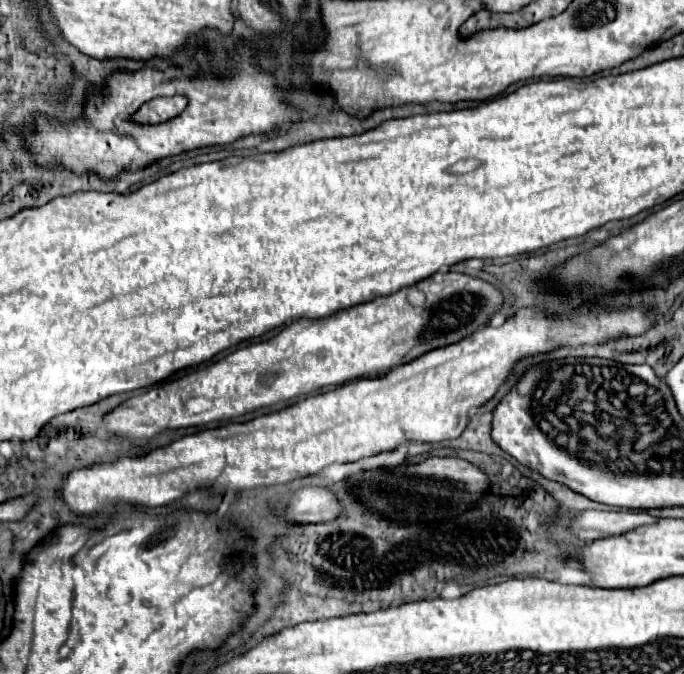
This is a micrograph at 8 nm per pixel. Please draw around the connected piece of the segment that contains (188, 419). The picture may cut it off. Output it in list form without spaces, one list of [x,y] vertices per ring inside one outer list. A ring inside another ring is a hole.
[[[436,272],[416,282],[414,286],[426,294],[426,302],[422,306],[412,306],[406,296],[408,288],[402,288],[390,296],[380,296],[370,302],[344,308],[336,312],[336,316],[318,318],[318,320],[308,320],[308,318],[294,320],[292,324],[284,326],[282,332],[278,332],[278,336],[270,340],[234,350],[226,358],[210,364],[208,368],[196,368],[182,378],[166,380],[162,384],[156,384],[148,392],[128,398],[124,404],[108,412],[102,418],[102,424],[106,426],[108,432],[124,436],[128,440],[150,440],[152,436],[164,430],[204,426],[208,422],[236,418],[256,408],[266,408],[278,402],[286,402],[302,394],[304,396],[314,394],[324,386],[340,386],[344,382],[356,380],[362,376],[384,376],[392,368],[400,364],[408,364],[410,360],[416,360],[416,356],[422,356],[424,352],[444,348],[452,342],[466,338],[468,334],[476,332],[502,306],[502,294],[496,286],[458,272]]]

